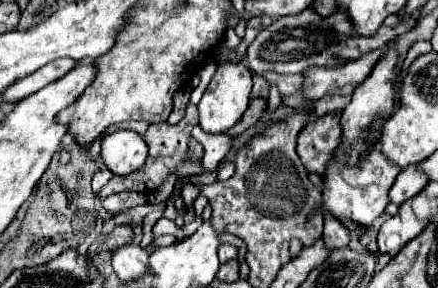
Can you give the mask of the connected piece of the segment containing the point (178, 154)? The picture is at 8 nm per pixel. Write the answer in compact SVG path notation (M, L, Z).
M189 105L187 107L187 113L185 117L177 123L177 125L169 125L169 123L159 123L159 125L149 125L147 133L143 135L147 147L149 147L149 157L145 161L145 165L135 171L133 175L127 175L127 177L113 177L101 191L99 191L99 197L105 199L113 193L121 193L121 191L139 191L139 193L149 193L149 191L155 191L163 181L165 177L173 171L177 173L179 177L183 175L199 175L201 173L201 163L195 163L195 161L189 161L185 157L187 153L187 145L189 145L189 133L193 129L193 125L197 125L199 121L199 115L197 115L197 107L195 105Z

